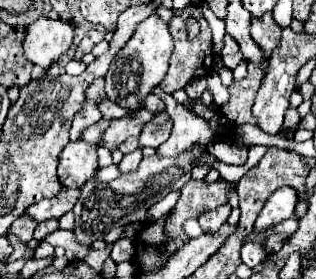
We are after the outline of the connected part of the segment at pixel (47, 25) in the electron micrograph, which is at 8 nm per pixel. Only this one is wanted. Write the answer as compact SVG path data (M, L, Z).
M41 17L29 25L25 33L25 57L39 65L41 69L49 69L55 59L59 59L73 43L73 27L61 19Z

